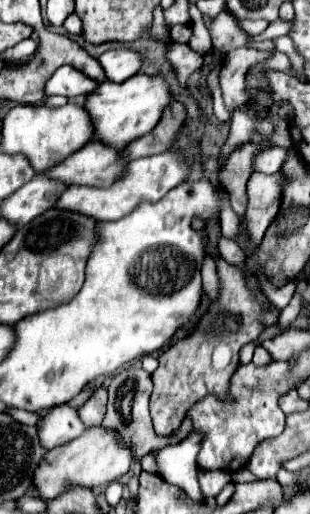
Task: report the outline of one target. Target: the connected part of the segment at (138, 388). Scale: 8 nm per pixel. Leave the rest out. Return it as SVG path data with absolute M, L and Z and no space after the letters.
M140 366L124 368L122 372L118 372L112 378L110 388L108 388L108 412L104 416L102 426L120 434L120 438L116 438L116 442L120 446L126 446L128 450L132 450L134 458L142 458L144 454L152 452L154 448L164 448L177 444L192 430L192 420L185 419L173 436L158 436L152 428L152 418L150 418L150 412L148 412L150 394L152 394L150 374L144 372Z

